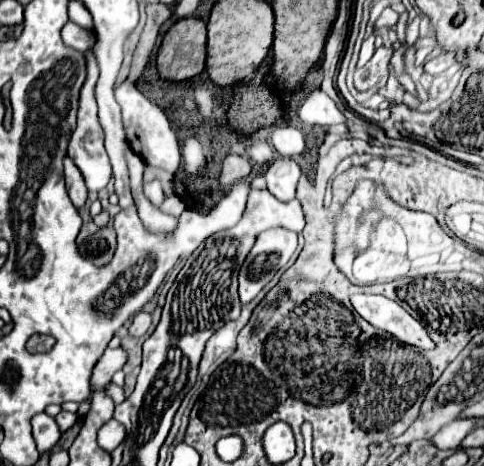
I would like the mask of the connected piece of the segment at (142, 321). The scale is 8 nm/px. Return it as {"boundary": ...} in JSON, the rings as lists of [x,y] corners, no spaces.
{"boundary":[[[139,312],[135,318],[133,318],[133,324],[129,326],[129,334],[131,336],[143,336],[151,326],[151,314],[147,312]]]}

